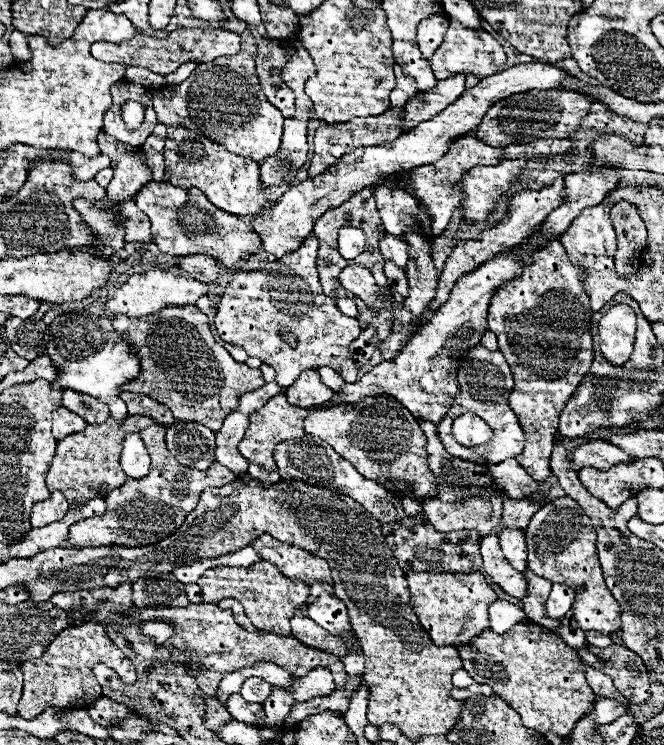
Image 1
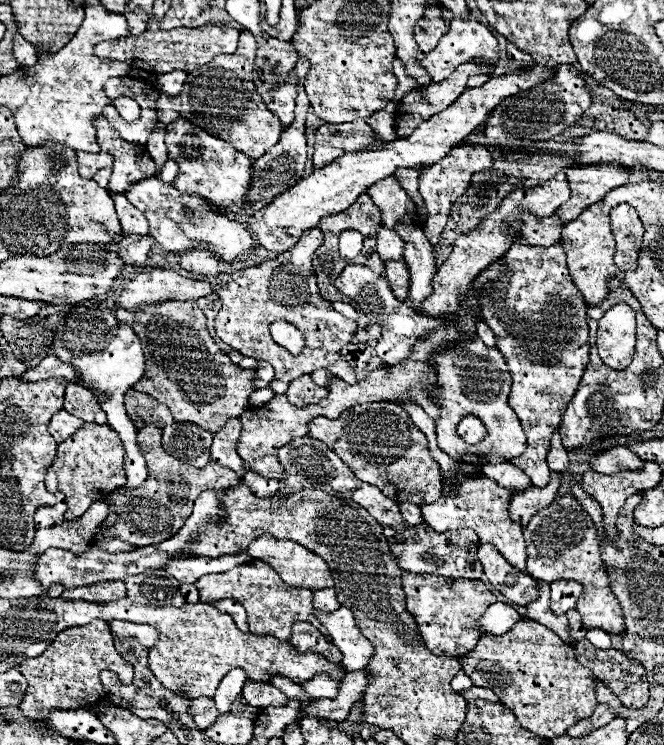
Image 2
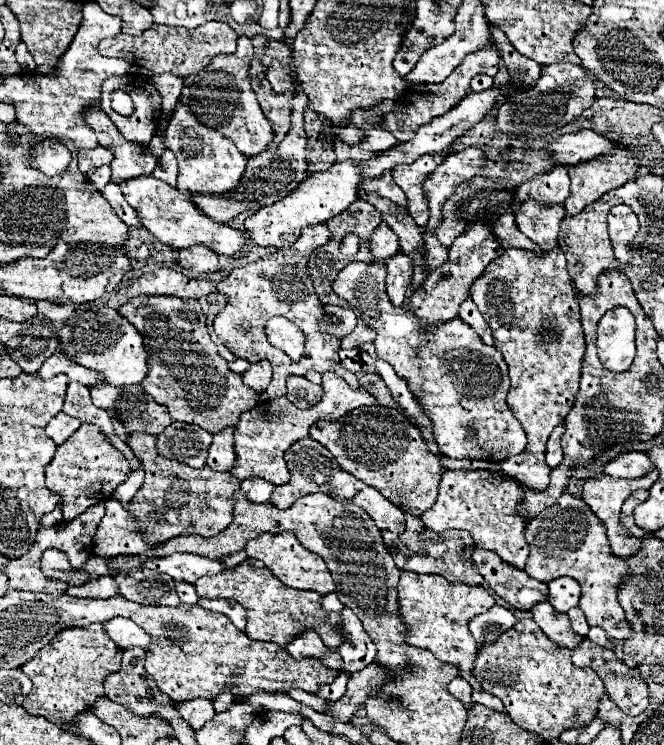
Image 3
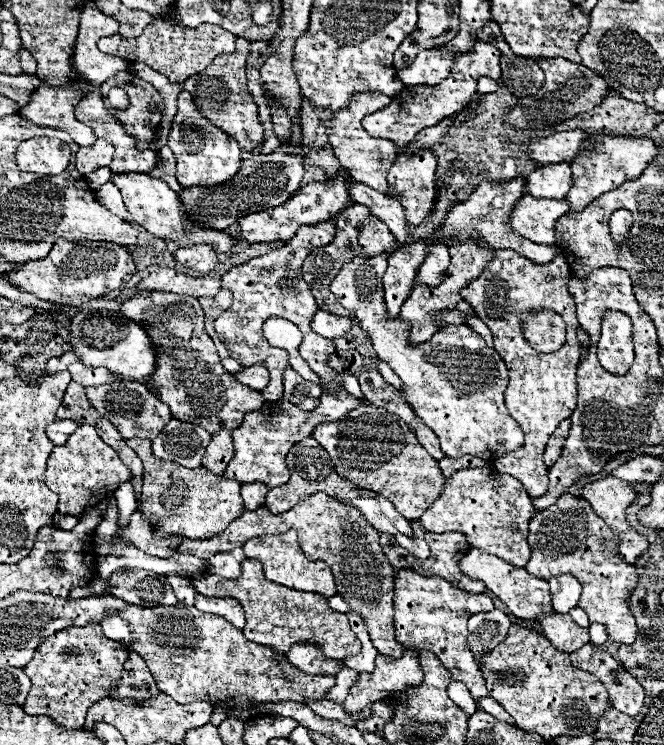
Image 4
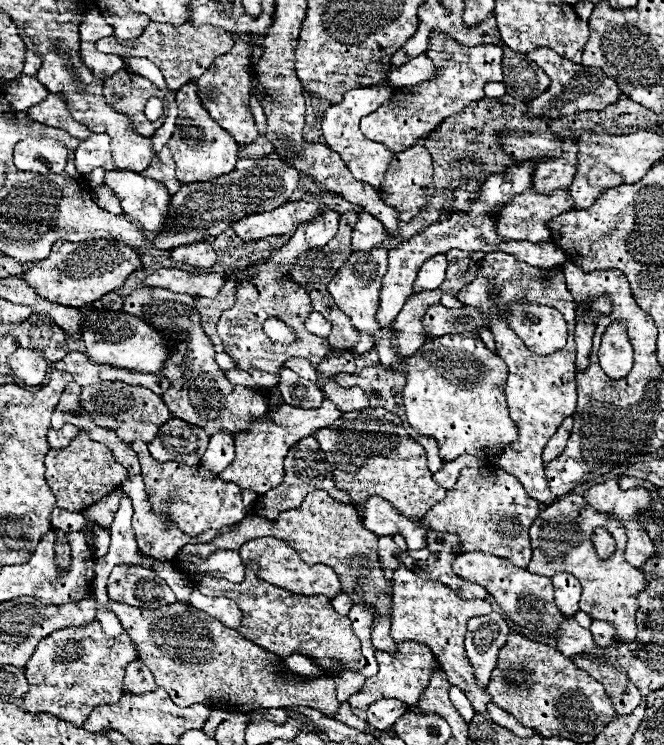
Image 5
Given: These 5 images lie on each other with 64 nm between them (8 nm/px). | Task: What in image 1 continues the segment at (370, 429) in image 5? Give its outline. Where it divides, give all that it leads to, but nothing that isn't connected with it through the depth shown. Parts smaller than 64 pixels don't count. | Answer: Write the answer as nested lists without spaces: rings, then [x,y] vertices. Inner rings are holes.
[[[376,396],[358,404],[340,404],[334,408],[314,410],[304,420],[306,434],[328,442],[342,458],[346,458],[364,478],[374,480],[398,500],[430,500],[436,492],[436,476],[428,466],[426,436],[416,418],[396,400]]]

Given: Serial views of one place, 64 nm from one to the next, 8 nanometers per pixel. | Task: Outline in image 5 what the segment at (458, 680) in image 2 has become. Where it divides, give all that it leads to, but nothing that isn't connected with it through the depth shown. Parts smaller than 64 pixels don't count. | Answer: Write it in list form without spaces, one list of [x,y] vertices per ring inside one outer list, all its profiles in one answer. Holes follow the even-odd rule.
[[[450,686],[450,700],[452,700],[452,704],[456,706],[458,714],[462,716],[462,720],[468,724],[470,718],[474,718],[474,710],[472,710],[470,700],[468,700],[468,698],[464,696],[464,692],[460,692],[460,688],[456,688],[456,686]]]

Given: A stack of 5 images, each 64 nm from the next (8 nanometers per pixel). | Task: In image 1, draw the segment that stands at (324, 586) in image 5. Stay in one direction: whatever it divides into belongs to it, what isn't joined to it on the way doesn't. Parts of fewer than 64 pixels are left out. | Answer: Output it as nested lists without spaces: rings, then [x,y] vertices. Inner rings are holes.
[[[270,534],[258,536],[252,542],[252,546],[262,560],[278,566],[278,570],[294,582],[298,580],[308,586],[312,586],[316,582],[332,584],[332,576],[330,576],[330,568],[328,568],[326,560],[322,560],[298,546],[280,542],[280,540],[272,538]]]

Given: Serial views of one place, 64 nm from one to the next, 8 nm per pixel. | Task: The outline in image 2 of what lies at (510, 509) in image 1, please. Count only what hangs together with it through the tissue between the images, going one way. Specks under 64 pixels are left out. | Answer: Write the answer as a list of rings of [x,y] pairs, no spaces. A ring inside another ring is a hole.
[[[554,472],[552,480],[546,488],[532,486],[530,490],[516,494],[514,500],[510,502],[510,518],[520,520],[520,524],[526,526],[530,522],[530,518],[534,518],[534,514],[538,514],[538,510],[550,506],[558,498],[560,484],[562,484],[562,478],[558,476],[558,472]]]

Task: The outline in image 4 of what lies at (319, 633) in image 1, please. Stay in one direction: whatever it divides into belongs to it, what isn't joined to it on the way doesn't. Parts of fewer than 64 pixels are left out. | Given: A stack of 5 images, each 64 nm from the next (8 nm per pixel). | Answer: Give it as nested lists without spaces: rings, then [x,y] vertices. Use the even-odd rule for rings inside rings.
[[[294,644],[290,648],[290,652],[286,654],[288,662],[294,664],[296,668],[300,668],[306,674],[336,674],[338,668],[344,668],[342,662],[334,662],[334,660],[326,660],[320,652],[318,646],[314,644]]]

